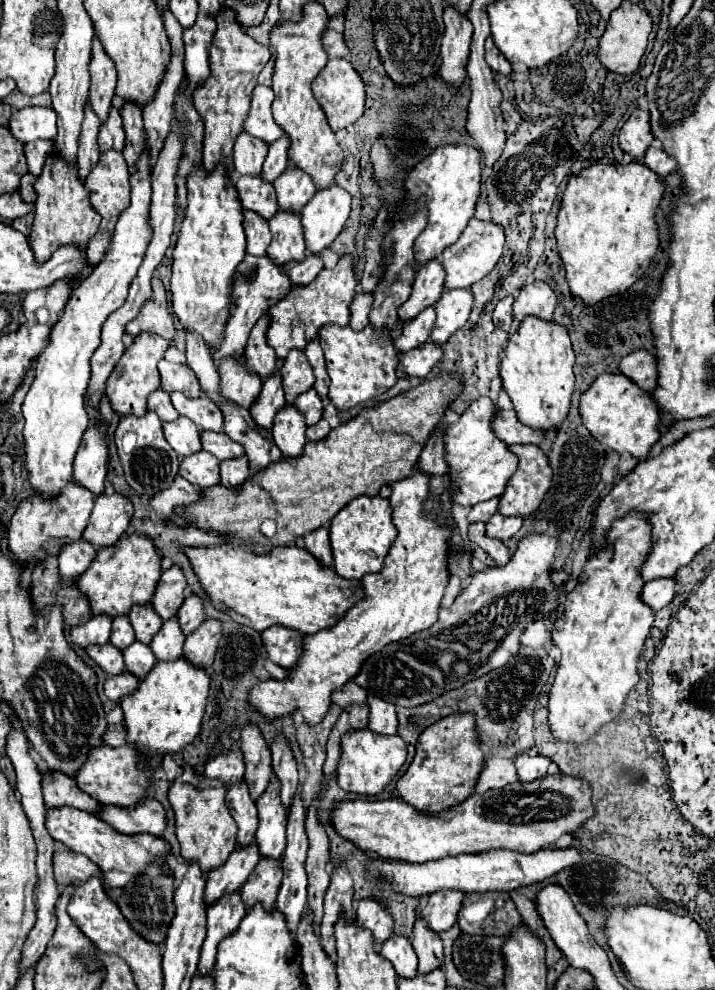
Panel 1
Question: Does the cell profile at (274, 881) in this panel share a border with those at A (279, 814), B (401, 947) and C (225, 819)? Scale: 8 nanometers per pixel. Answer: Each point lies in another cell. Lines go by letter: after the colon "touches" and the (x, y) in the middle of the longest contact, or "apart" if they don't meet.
A: touches (271, 858)
B: apart
C: apart

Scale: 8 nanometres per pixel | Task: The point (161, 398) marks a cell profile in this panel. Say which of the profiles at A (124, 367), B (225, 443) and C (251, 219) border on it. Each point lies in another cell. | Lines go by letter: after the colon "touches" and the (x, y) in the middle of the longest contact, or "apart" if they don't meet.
A: touches (147, 398)
B: apart
C: apart

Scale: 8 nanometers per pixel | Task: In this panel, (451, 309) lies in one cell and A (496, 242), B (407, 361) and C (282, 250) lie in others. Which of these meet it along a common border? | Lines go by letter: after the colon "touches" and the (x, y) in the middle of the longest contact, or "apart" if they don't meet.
A: touches (456, 288)
B: touches (434, 342)
C: apart

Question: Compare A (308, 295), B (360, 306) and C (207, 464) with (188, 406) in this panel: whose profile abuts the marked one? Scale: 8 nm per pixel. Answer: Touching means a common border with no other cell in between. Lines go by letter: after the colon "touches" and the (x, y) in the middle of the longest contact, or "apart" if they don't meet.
A: apart
B: apart
C: apart

